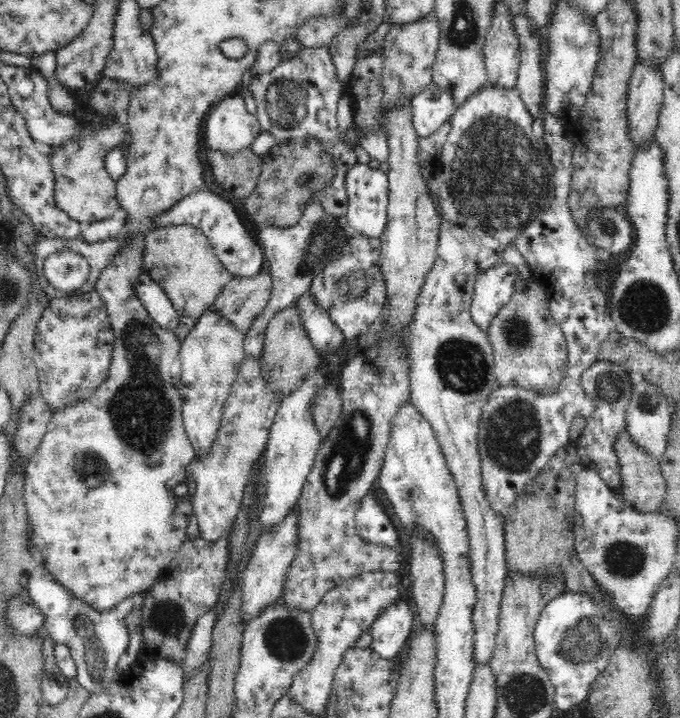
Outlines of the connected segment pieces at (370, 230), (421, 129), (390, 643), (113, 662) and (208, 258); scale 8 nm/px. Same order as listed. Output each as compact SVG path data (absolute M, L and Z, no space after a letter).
M356 163L346 174L346 190L349 208L347 220L349 225L366 236L380 236L387 224L389 204L389 180L380 169L371 168L368 164Z
M432 81L410 102L414 129L419 137L429 137L443 124L450 122L454 111L459 107L454 95Z
M398 600L390 604L369 628L373 638L370 647L382 658L396 658L410 638L412 624L414 612L408 603Z
M43 562L38 563L29 576L27 592L30 602L35 604L47 621L45 629L55 644L66 644L77 668L74 683L80 683L91 694L103 694L115 681L116 666L122 654L129 650L130 632L126 617L143 606L144 593L130 595L112 610L96 610L88 602L76 598L65 586L54 580Z
M190 224L170 225L161 229L154 228L152 232L146 233L145 247L142 249L142 266L143 270L152 277L152 280L163 288L180 315L178 330L174 332L180 341L186 338L186 334L194 326L197 318L213 304L226 283L232 279L232 274L219 261L206 236L202 234L200 229L194 228Z

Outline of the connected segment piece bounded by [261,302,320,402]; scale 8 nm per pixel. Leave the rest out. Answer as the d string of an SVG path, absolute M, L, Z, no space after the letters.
M295 302L284 310L278 311L265 332L264 352L262 353L264 377L268 381L268 389L278 391L279 399L288 398L290 391L294 390L303 380L308 371L320 369L320 356L314 348L308 333L304 330L300 313Z

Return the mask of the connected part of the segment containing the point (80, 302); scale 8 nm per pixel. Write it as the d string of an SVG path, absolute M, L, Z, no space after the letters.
M96 290L88 293L77 291L66 297L51 299L38 321L33 359L37 368L41 399L53 412L80 405L96 393L97 388L108 378L114 342L115 332L105 302Z

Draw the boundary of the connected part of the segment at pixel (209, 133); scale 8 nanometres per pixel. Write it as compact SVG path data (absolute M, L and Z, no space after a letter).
M240 95L224 97L206 117L204 144L224 154L250 147L262 132L254 111L248 111Z

